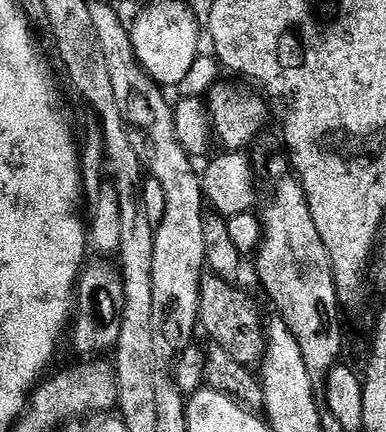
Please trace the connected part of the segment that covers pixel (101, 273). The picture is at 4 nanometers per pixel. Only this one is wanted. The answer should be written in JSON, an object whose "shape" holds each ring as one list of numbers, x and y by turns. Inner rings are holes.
{"shape":[[108,260,89,261,77,281,76,307,71,329,74,346,80,353,86,354,85,356,94,356,104,353,102,351,106,348,110,350,115,347,119,338,119,320,123,303,123,278,119,267,113,261,112,263]]}

